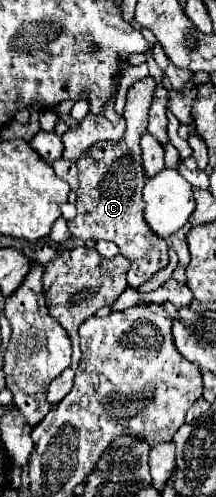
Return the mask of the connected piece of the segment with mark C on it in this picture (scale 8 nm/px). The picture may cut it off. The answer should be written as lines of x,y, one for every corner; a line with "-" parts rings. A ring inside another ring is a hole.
144,77
136,81
128,89
126,99
126,133
118,143
100,141
92,145
80,159
78,159
78,179
80,187
76,191
78,201
76,209
78,215
68,223
72,239
82,241
112,241
118,245
120,255
130,259
132,267
128,269
128,285
138,287
148,281
158,269
168,265
168,245
162,237
158,237
144,219
144,197
142,189
146,183
146,169
142,165
142,149
140,149
140,135
146,131
148,125
148,107
152,101
152,87
156,87
154,77

